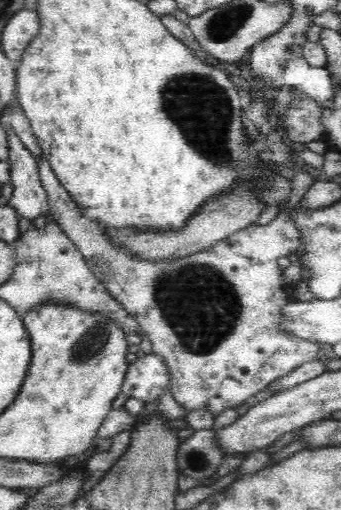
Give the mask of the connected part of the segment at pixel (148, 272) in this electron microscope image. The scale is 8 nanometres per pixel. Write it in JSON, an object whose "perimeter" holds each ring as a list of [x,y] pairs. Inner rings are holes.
{"perimeter":[[[45,157],[38,159],[38,172],[47,192],[48,214],[83,254],[91,273],[114,301],[136,319],[141,332],[152,342],[153,353],[166,363],[173,398],[186,410],[203,408],[215,415],[220,414],[227,408],[242,405],[250,396],[317,358],[320,343],[292,335],[285,326],[284,308],[288,306],[290,296],[286,282],[282,280],[282,270],[278,268],[278,258],[294,254],[302,246],[301,230],[291,217],[291,209],[298,205],[315,182],[310,173],[298,172],[294,178],[286,178],[291,181],[291,192],[284,209],[268,224],[252,224],[215,242],[208,250],[173,259],[149,260],[126,251],[107,233],[104,225],[83,215],[81,207],[61,185]]]}

